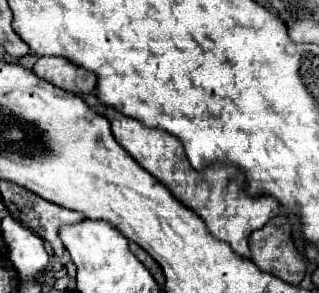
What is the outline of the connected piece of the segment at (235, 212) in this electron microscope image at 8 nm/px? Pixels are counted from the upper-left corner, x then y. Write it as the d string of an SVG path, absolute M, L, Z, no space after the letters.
M112 108L106 110L106 118L112 124L112 134L114 134L116 142L144 170L148 170L154 178L158 178L158 182L162 182L174 194L174 198L178 198L186 208L190 208L194 214L198 214L206 222L206 228L214 238L230 244L230 248L238 256L252 260L250 248L248 248L248 236L252 234L252 230L262 228L270 218L278 216L278 212L280 212L280 208L278 208L280 204L272 196L256 196L256 198L248 196L246 188L244 188L242 172L228 164L212 166L212 168L204 170L204 174L196 172L190 166L180 140L170 136L164 130L140 126L138 120L126 118L124 114L120 114Z

